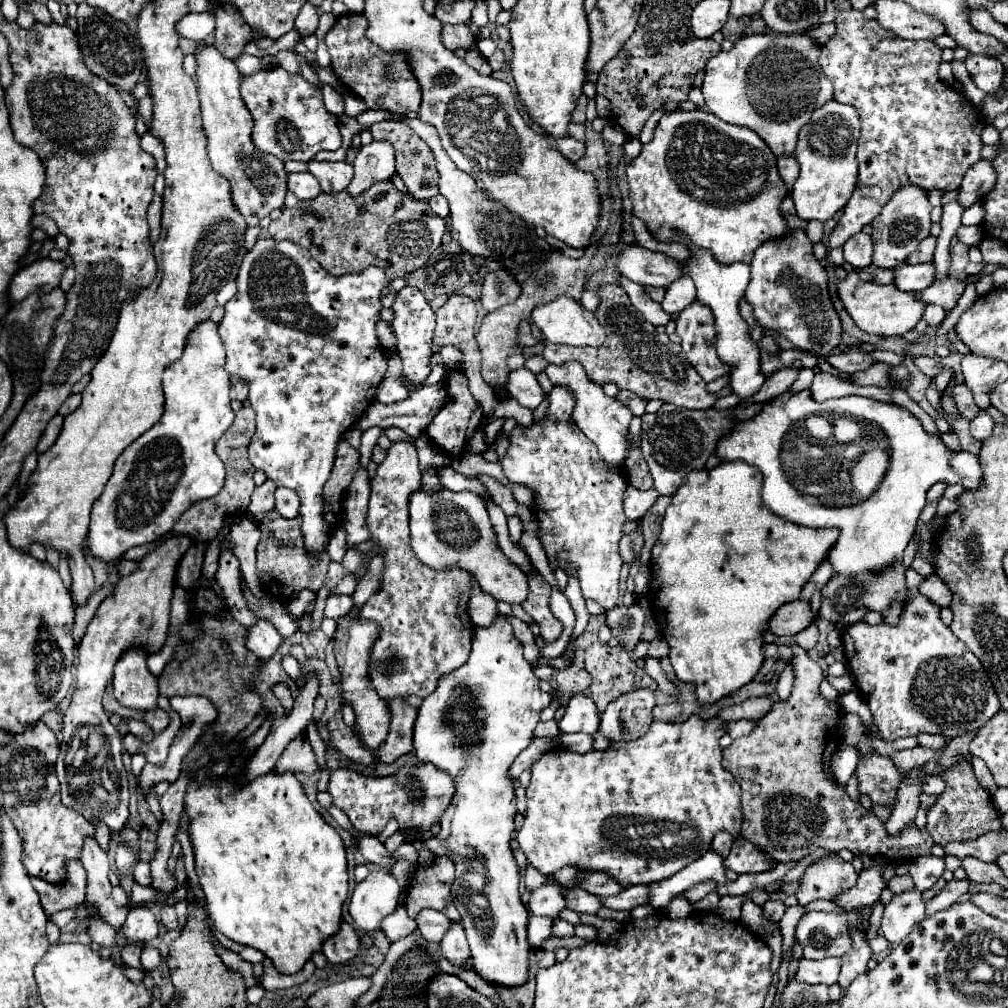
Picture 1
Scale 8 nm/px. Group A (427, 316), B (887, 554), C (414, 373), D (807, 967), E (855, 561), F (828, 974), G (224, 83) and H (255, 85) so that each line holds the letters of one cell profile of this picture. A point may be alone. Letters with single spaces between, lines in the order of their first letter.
A C
B E
D F
G
H

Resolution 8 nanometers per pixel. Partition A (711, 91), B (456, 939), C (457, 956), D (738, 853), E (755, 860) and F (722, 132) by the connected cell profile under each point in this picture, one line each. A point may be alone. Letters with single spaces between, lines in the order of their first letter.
A
B C
D E
F

